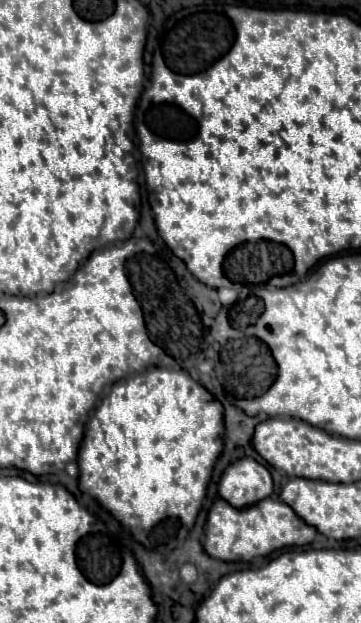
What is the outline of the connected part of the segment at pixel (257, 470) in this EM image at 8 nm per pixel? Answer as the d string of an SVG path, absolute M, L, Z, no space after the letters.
M241 459L229 465L219 481L219 495L233 507L253 505L273 493L271 473L255 459Z

